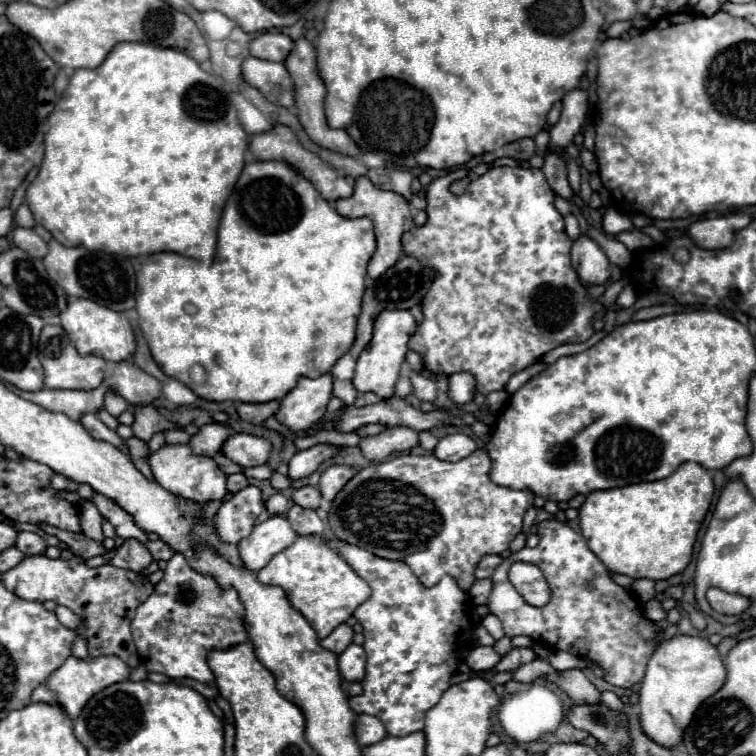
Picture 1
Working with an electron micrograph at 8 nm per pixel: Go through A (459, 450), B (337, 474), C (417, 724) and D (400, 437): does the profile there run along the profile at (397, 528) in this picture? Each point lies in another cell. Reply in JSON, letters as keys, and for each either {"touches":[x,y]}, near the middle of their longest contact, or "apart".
{"A":{"touches":[453,461]},"B":{"touches":[343,487]},"C":{"touches":[403,562]},"D":{"touches":[386,459]}}

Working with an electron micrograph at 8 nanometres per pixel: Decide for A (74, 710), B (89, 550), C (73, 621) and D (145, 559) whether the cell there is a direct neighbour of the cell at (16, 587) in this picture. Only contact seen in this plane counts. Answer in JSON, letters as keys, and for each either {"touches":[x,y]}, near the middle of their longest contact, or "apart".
{"A":{"touches":[116,655]},"B":{"touches":[78,556]},"C":{"touches":[71,610]},"D":{"touches":[124,568]}}

